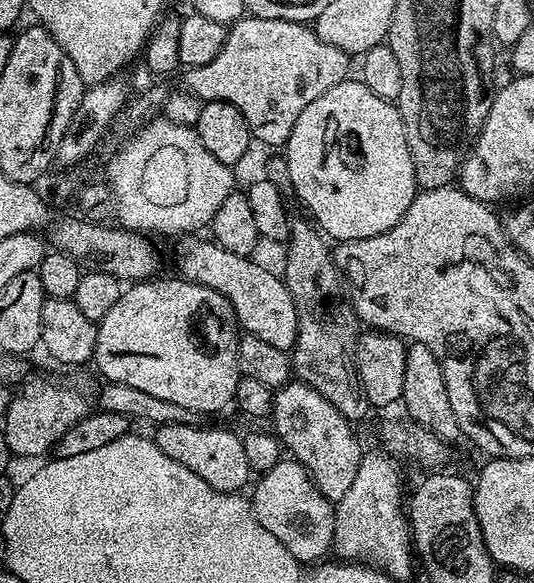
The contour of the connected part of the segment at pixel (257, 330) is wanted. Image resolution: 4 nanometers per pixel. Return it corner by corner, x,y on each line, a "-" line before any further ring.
187,234
176,239
175,268
180,277
194,284
209,286
217,290
233,306
235,323
246,335
261,338
269,346
290,353
297,338
297,306
293,306
293,294
289,294
282,275
270,272
263,264
258,264
251,256
233,254
225,250
214,239
198,240
195,234

